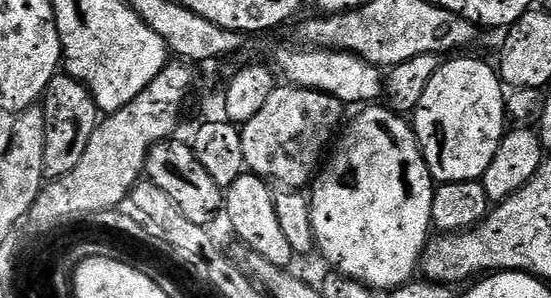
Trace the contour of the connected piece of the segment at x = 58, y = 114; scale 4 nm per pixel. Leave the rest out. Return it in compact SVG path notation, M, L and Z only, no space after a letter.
M57 73L50 81L47 91L44 92L42 108L45 115L45 167L44 174L49 180L60 179L78 161L82 161L82 153L86 153L86 145L90 145L90 137L94 133L98 122L98 112L96 102L88 92L87 87L83 87L76 79L71 79L67 73Z

